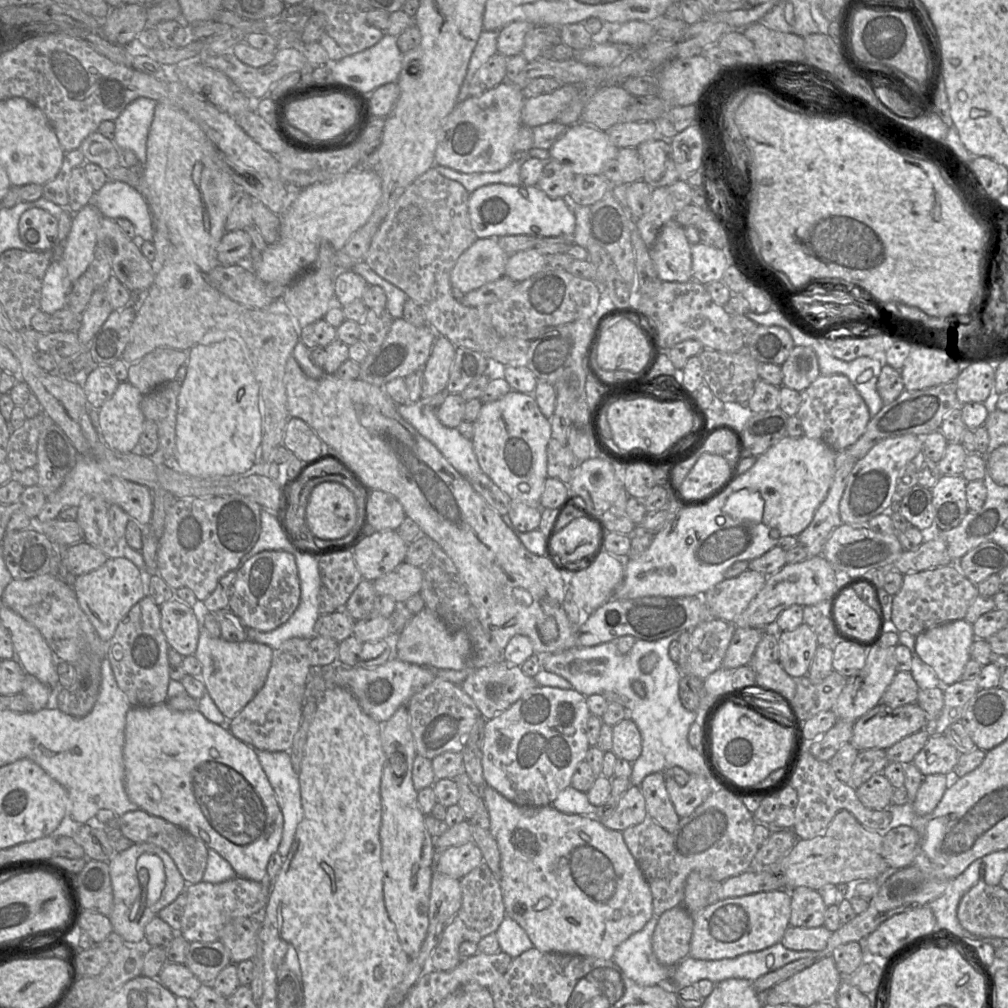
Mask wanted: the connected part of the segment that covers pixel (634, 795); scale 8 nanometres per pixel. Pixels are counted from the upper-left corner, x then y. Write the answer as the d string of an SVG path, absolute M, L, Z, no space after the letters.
M630 786L621 796L615 811L600 822L608 829L622 832L640 824L646 818L648 818L648 814L644 796L639 786Z

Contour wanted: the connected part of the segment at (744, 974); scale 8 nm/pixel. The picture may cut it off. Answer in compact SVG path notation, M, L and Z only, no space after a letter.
M781 941L761 951L748 952L735 958L724 958L720 960L698 960L686 957L677 964L677 968L670 982L676 989L683 989L687 986L694 985L700 980L707 979L715 985L721 981L735 978L755 981L756 979L774 972L783 966L803 958L818 959L818 954L815 951L803 950L795 951L786 948Z

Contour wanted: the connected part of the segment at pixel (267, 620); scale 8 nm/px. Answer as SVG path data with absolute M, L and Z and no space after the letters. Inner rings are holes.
M264 551L247 560L238 570L228 608L247 629L269 632L288 621L300 603L300 595L294 555L285 551Z

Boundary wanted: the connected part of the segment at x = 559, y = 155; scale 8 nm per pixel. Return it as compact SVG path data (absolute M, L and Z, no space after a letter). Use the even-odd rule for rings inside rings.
M579 122L551 146L549 156L566 163L576 175L599 175L618 152L605 131Z

